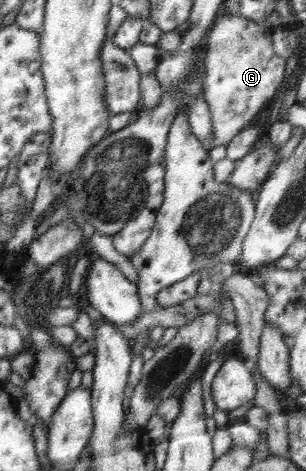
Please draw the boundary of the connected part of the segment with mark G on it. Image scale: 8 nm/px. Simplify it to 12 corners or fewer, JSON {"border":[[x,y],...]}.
{"border":[[218,19],[203,97],[227,145],[283,88],[275,28]]}

